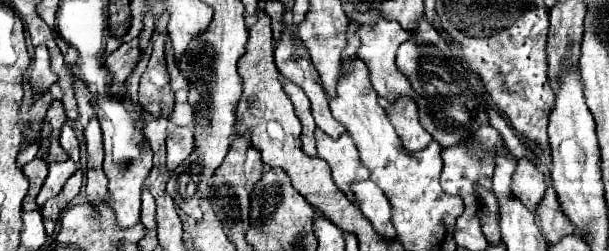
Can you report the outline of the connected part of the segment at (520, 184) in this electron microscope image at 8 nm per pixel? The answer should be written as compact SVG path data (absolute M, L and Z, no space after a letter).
M521 157L517 171L513 175L513 191L529 209L535 209L543 199L547 189L547 179L539 171L539 165L531 157Z

